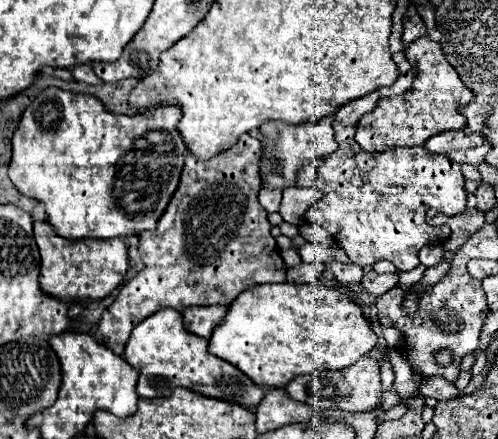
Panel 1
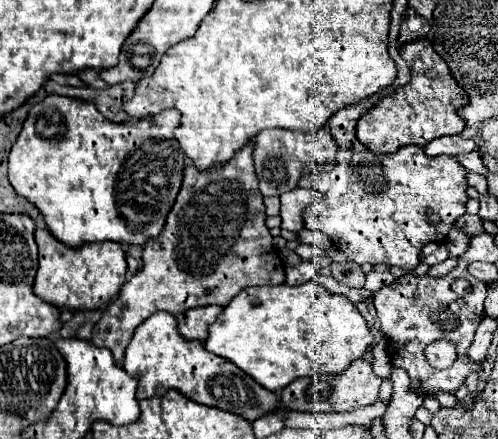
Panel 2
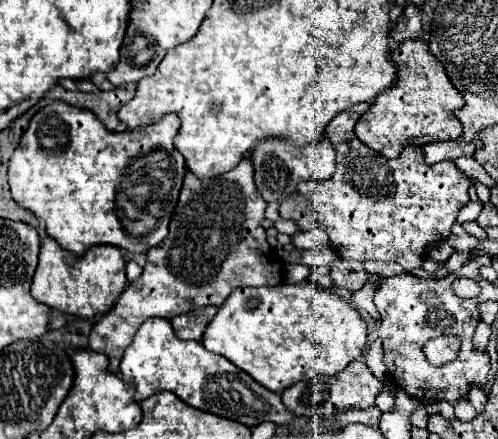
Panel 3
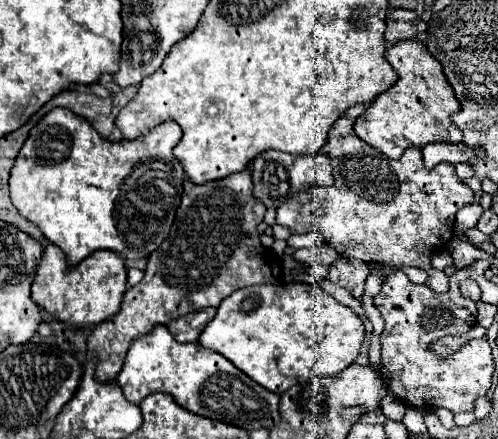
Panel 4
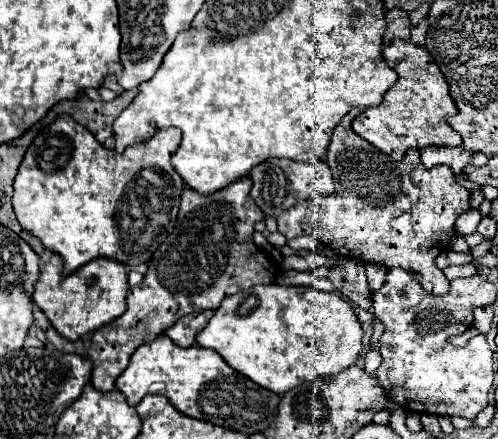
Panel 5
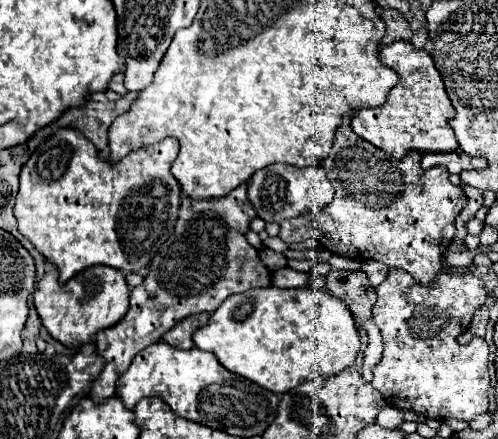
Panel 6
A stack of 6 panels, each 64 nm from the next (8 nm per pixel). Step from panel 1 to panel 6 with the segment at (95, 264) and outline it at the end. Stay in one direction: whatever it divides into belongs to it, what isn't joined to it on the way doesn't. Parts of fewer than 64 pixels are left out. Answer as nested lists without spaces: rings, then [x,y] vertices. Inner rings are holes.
[[[90,266],[64,284],[58,280],[58,270],[48,270],[36,286],[34,306],[42,324],[58,342],[66,346],[80,346],[98,330],[116,324],[128,312],[128,296],[130,290],[124,274],[112,266]]]

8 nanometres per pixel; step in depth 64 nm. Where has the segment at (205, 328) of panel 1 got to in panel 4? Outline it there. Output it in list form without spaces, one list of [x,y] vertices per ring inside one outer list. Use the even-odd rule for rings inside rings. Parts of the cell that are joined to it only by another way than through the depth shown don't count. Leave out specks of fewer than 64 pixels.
[[[204,308],[204,310],[190,312],[186,316],[180,316],[180,318],[172,320],[168,324],[168,330],[172,332],[172,336],[178,342],[198,342],[202,330],[214,318],[214,314],[216,314],[216,308]]]

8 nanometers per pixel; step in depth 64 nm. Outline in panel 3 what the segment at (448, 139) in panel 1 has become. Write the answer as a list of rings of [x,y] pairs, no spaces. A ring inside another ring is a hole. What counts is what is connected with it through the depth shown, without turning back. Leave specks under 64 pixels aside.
[[[446,140],[432,142],[424,146],[424,160],[428,164],[436,164],[442,160],[456,160],[458,156],[470,156],[474,152],[472,144],[464,144],[462,140]]]

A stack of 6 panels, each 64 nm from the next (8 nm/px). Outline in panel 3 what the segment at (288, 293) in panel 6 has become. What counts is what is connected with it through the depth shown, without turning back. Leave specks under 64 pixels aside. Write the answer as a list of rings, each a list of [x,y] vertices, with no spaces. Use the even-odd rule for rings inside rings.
[[[310,280],[300,282],[300,284],[296,284],[296,286],[290,286],[290,284],[283,282],[276,286],[258,286],[258,288],[240,288],[240,290],[236,290],[236,292],[218,308],[218,314],[216,314],[214,320],[208,324],[208,328],[206,328],[206,332],[204,332],[204,340],[202,340],[202,344],[204,344],[206,350],[228,358],[228,360],[234,362],[240,370],[248,372],[258,384],[262,384],[264,388],[272,388],[272,392],[282,392],[282,390],[286,390],[288,386],[292,386],[294,382],[310,380],[310,378],[316,378],[316,376],[336,376],[336,374],[342,372],[352,360],[356,360],[356,358],[362,354],[366,342],[368,342],[368,332],[366,332],[366,322],[362,320],[360,312],[358,312],[350,302],[346,302],[344,298],[340,298],[338,294],[334,294],[334,292],[330,292],[330,290],[320,290],[320,288],[318,288],[314,282],[310,282]]]

